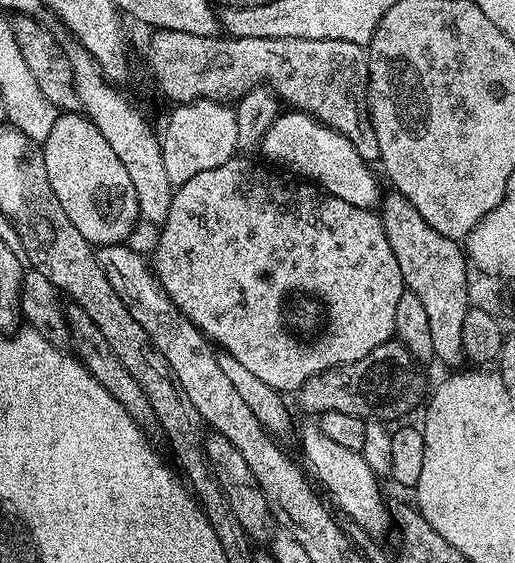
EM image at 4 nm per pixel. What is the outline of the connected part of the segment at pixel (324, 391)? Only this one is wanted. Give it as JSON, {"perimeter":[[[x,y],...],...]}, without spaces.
{"perimeter":[[[390,338],[387,342],[375,346],[371,354],[363,354],[363,358],[355,362],[328,368],[307,378],[301,388],[297,389],[295,399],[301,403],[301,408],[305,412],[320,414],[340,410],[343,414],[360,416],[366,422],[390,422],[389,420],[397,420],[400,416],[407,415],[417,403],[420,405],[426,399],[425,376],[417,367],[418,361],[405,349],[404,344],[396,338]]]}

